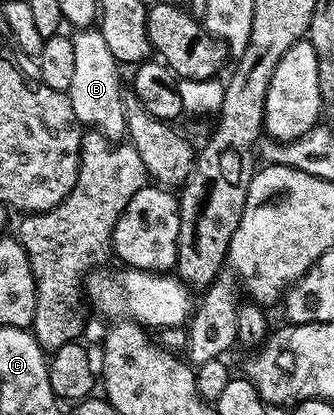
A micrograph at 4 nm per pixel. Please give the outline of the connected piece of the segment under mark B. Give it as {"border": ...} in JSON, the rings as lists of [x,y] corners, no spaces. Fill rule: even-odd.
{"border":[[[96,27],[82,28],[72,33],[75,46],[75,74],[68,90],[68,98],[75,110],[75,118],[86,129],[101,132],[108,140],[120,141],[126,135],[123,106],[123,84],[115,54],[107,46],[103,34]]]}

